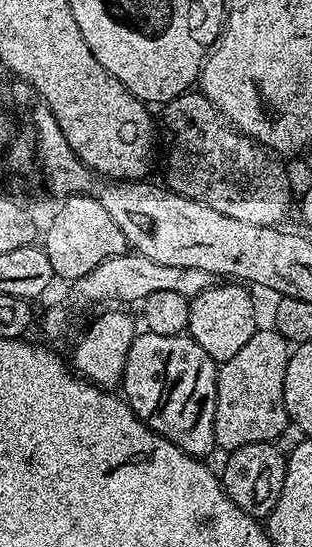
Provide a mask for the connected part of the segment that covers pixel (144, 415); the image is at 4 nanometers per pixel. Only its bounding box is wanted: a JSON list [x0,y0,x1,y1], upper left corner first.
[122,331,217,457]

